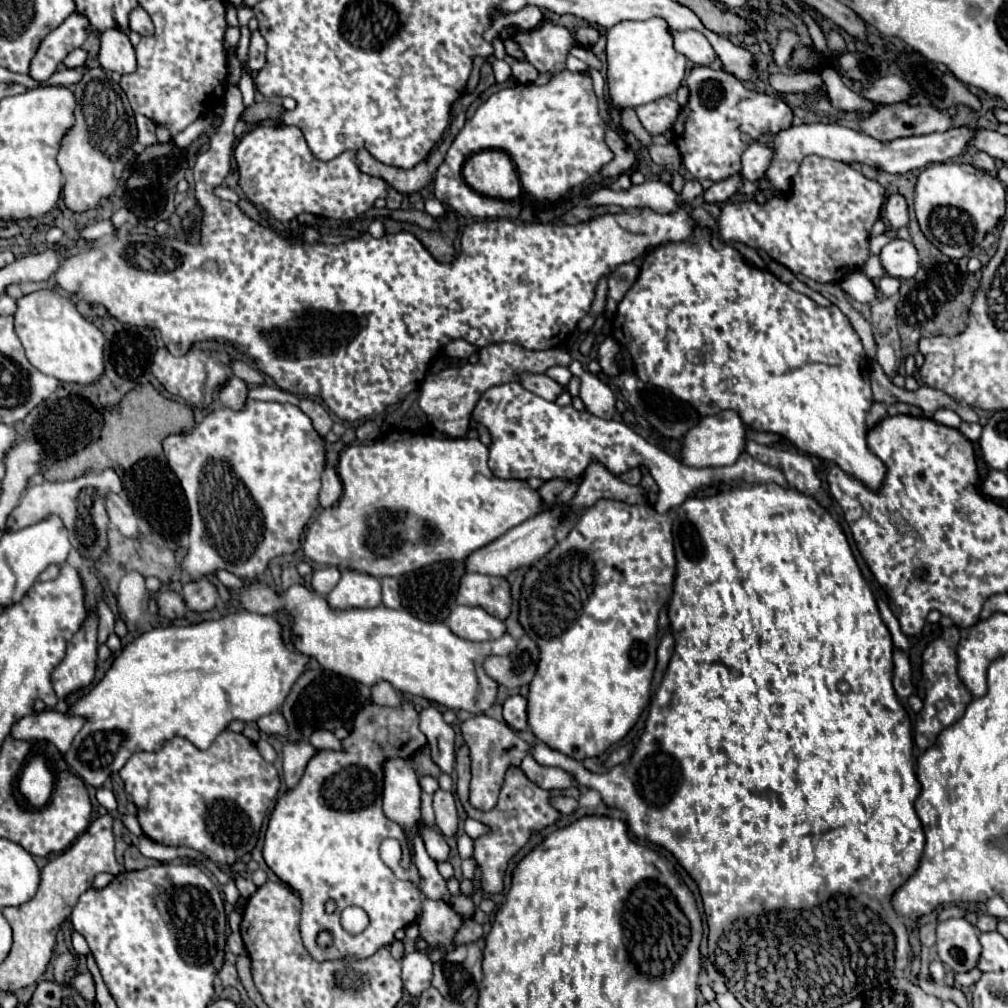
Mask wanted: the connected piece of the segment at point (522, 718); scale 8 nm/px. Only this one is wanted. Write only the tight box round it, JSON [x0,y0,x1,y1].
[503,695,527,731]

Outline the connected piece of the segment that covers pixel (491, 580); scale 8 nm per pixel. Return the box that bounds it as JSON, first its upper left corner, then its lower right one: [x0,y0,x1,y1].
[457,573,511,619]

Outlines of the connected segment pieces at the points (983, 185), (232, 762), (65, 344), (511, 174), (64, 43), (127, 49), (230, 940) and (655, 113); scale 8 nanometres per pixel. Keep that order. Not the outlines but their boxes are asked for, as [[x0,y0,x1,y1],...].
[[915,165,1005,259],[119,731,279,867],[15,289,103,383],[463,151,521,201],[29,13,89,81],[99,27,135,75],[226,932,248,955],[635,97,681,135]]

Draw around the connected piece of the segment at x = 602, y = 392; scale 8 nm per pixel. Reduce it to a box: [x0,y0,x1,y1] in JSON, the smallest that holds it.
[581,373,615,419]

